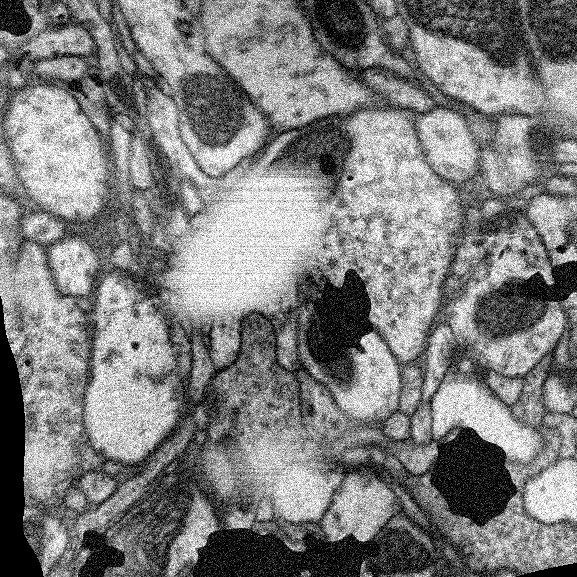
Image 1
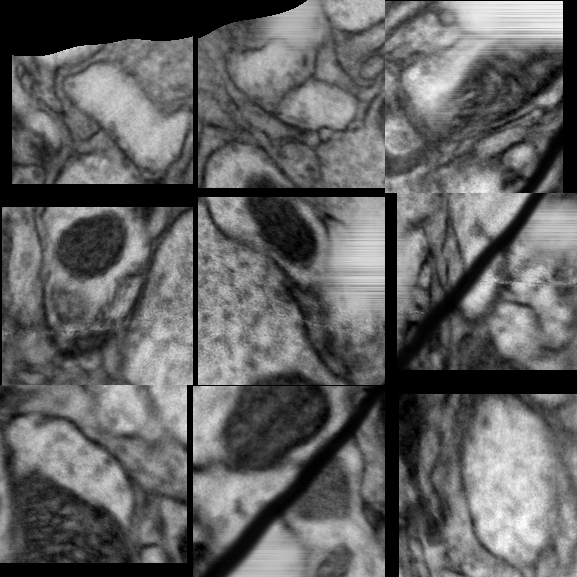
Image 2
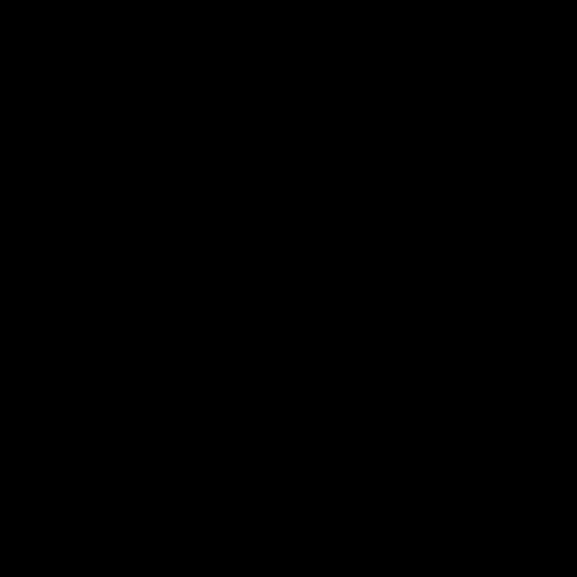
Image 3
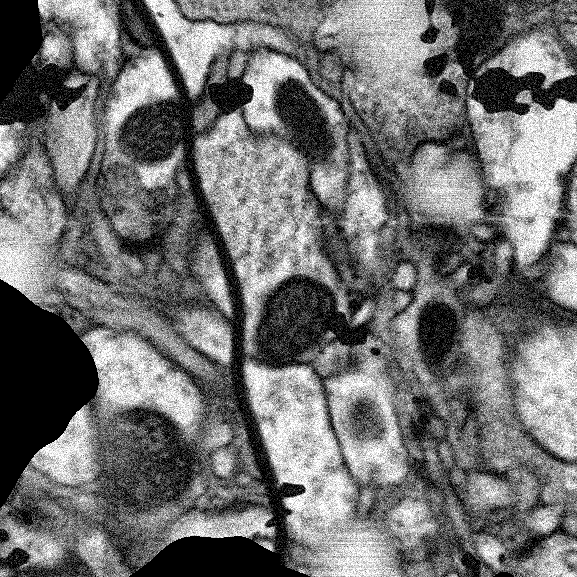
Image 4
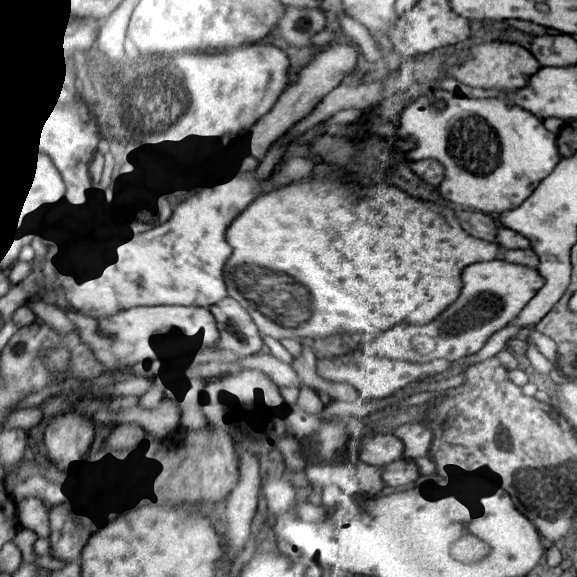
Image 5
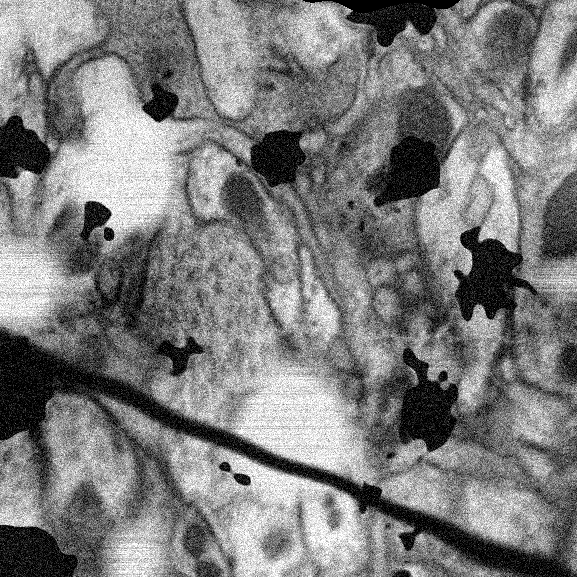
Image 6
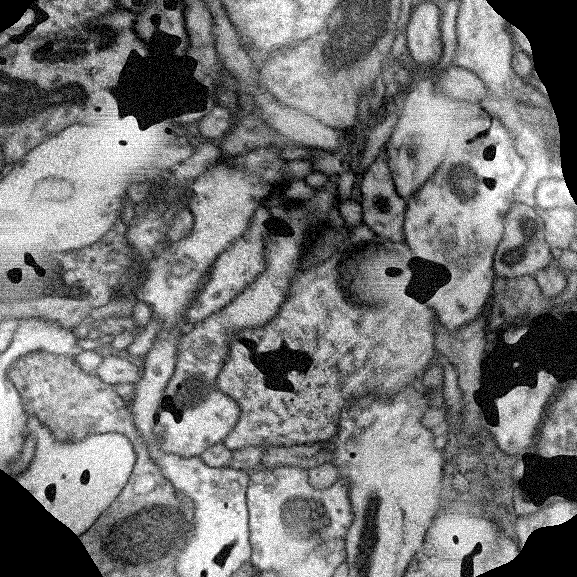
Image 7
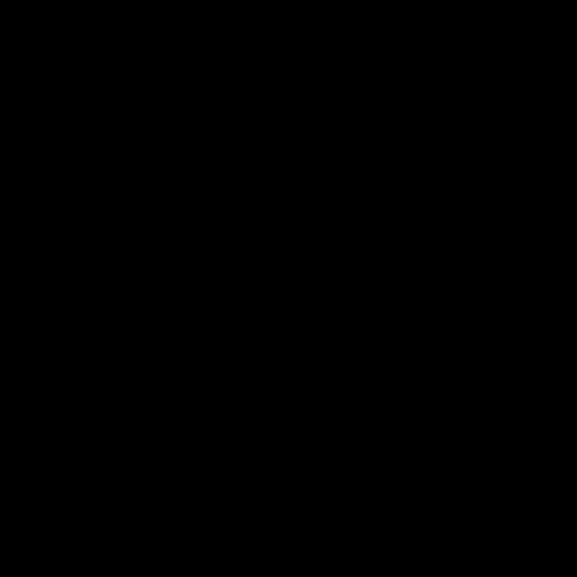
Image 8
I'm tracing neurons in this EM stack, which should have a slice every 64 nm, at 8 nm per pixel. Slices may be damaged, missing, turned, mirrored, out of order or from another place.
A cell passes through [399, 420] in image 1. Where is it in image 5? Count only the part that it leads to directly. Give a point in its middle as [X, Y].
[527, 258]

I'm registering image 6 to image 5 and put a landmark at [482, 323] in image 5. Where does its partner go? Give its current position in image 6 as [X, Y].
[258, 201]

